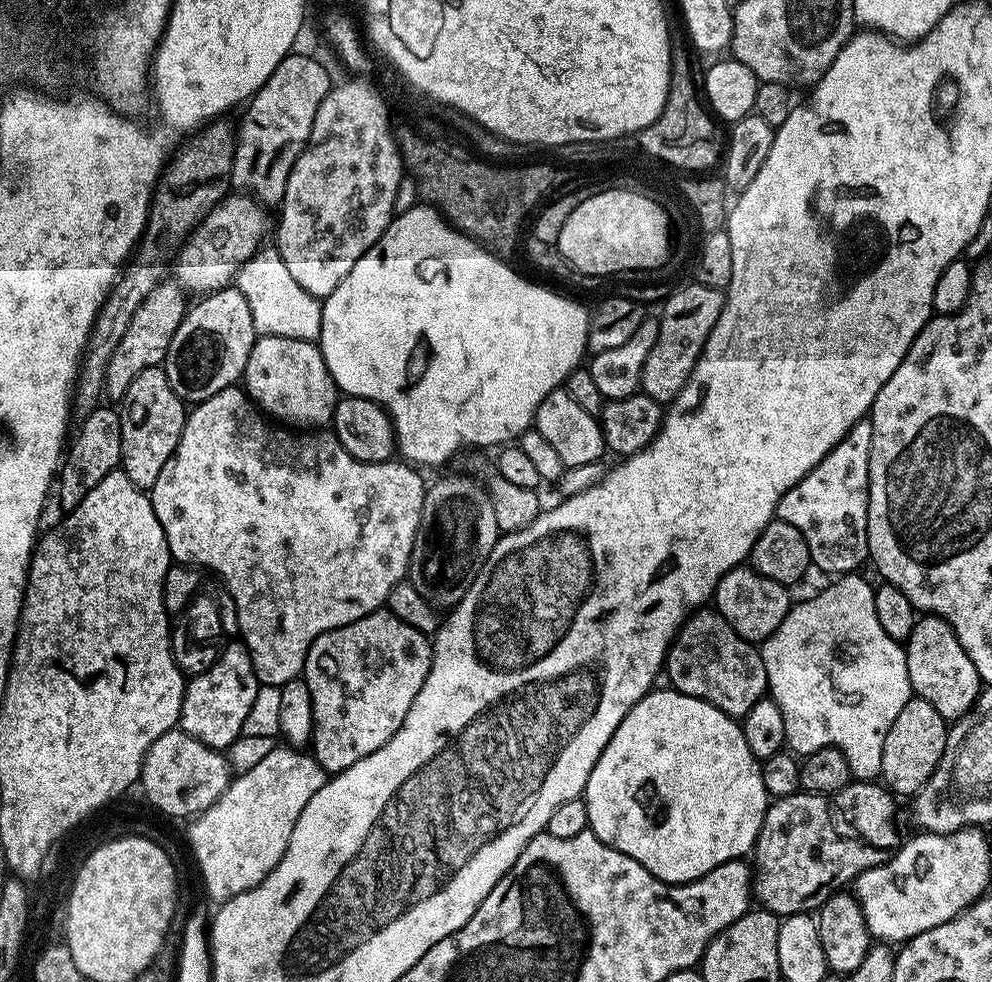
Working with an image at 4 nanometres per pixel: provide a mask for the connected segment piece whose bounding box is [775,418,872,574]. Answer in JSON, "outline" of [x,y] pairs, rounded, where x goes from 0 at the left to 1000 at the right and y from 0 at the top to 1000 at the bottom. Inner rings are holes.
{"outline":[[[872,426],[867,428],[855,439],[853,446],[808,487],[806,493],[802,493],[788,507],[782,516],[781,529],[788,532],[796,532],[800,540],[813,548],[813,556],[817,560],[817,571],[823,574],[831,582],[838,585],[859,585],[870,570],[876,569],[875,564],[875,484],[877,483],[877,450],[879,449],[879,430]]]}

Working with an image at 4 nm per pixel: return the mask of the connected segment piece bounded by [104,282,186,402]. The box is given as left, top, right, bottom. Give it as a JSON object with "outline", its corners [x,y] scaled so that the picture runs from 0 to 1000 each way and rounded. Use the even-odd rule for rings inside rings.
{"outline":[[[163,287],[139,312],[139,320],[135,320],[135,328],[131,328],[131,336],[123,340],[123,348],[119,348],[119,356],[115,356],[115,365],[111,365],[111,373],[105,386],[108,402],[113,402],[117,409],[124,408],[131,389],[135,389],[140,379],[164,372],[165,362],[171,352],[171,344],[175,344],[175,336],[179,336],[188,317],[185,304],[188,298],[180,289]]]}

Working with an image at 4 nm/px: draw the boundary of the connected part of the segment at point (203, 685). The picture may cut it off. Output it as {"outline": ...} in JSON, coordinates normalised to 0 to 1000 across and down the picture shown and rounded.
{"outline":[[[245,654],[234,655],[227,659],[212,682],[193,689],[186,696],[181,724],[180,740],[184,745],[200,752],[200,756],[208,760],[223,764],[230,764],[238,753],[243,753],[244,735],[248,735],[248,726],[263,699],[248,657]]]}

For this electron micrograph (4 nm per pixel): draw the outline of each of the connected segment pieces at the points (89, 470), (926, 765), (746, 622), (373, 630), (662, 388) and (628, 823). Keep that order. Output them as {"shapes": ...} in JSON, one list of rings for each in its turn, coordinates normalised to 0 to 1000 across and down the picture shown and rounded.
{"shapes":[[[[98,413],[90,424],[80,429],[81,441],[72,445],[67,456],[67,463],[58,478],[58,501],[65,508],[66,518],[72,519],[80,515],[83,507],[107,487],[107,483],[118,480],[121,477],[121,421],[116,414],[105,415]]],[[[920,711],[913,715],[913,719],[909,719],[909,727],[901,731],[901,739],[897,739],[897,747],[893,747],[893,760],[889,760],[887,785],[890,797],[904,812],[921,812],[939,792],[954,762],[956,742],[957,738],[950,731],[950,727],[946,727],[946,723],[938,719],[938,715]]],[[[757,576],[737,578],[724,593],[720,604],[720,619],[736,633],[736,637],[750,652],[769,654],[792,629],[794,620],[798,618],[799,608],[794,608],[795,600],[789,595],[772,589]]],[[[380,621],[325,646],[310,663],[304,691],[313,703],[317,739],[313,755],[314,769],[327,781],[328,787],[338,788],[357,780],[365,772],[377,768],[403,742],[429,686],[435,677],[435,652],[417,637],[409,637],[405,629],[390,621]]],[[[695,287],[694,290],[682,292],[681,296],[668,307],[669,319],[664,319],[665,335],[659,352],[651,360],[651,369],[647,373],[645,398],[659,405],[667,413],[677,410],[692,393],[700,373],[710,355],[716,336],[720,336],[720,328],[730,315],[731,298],[724,293],[711,289]]],[[[662,701],[652,705],[646,713],[627,731],[623,743],[611,756],[611,764],[599,776],[599,784],[595,784],[595,792],[589,801],[588,814],[591,817],[591,829],[593,830],[593,842],[611,862],[639,874],[655,890],[659,890],[665,896],[670,896],[672,900],[694,900],[697,896],[708,894],[716,890],[724,882],[728,882],[737,876],[745,876],[753,873],[761,865],[762,854],[768,845],[770,830],[774,827],[776,812],[772,800],[768,800],[767,775],[756,768],[756,760],[752,760],[749,740],[739,730],[732,728],[728,723],[724,723],[716,715],[700,711],[696,707],[688,707],[680,701],[673,702]]]]}

